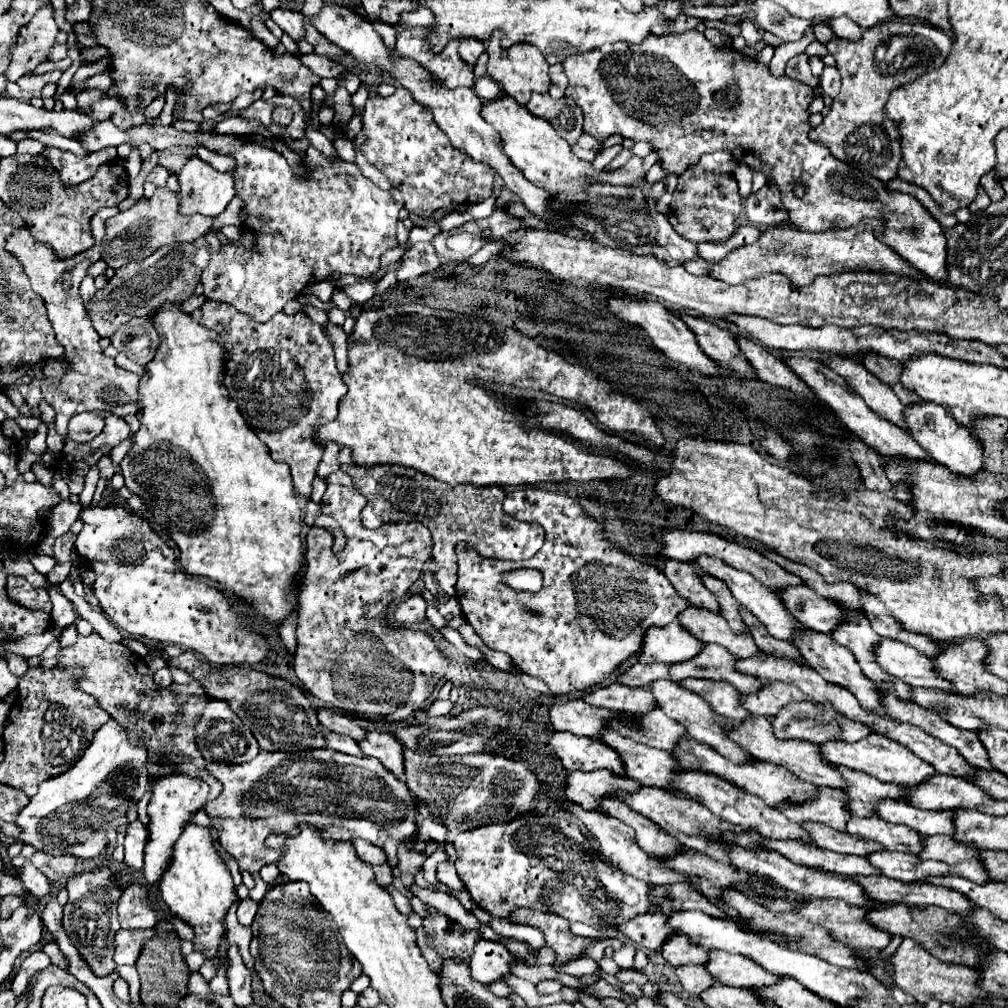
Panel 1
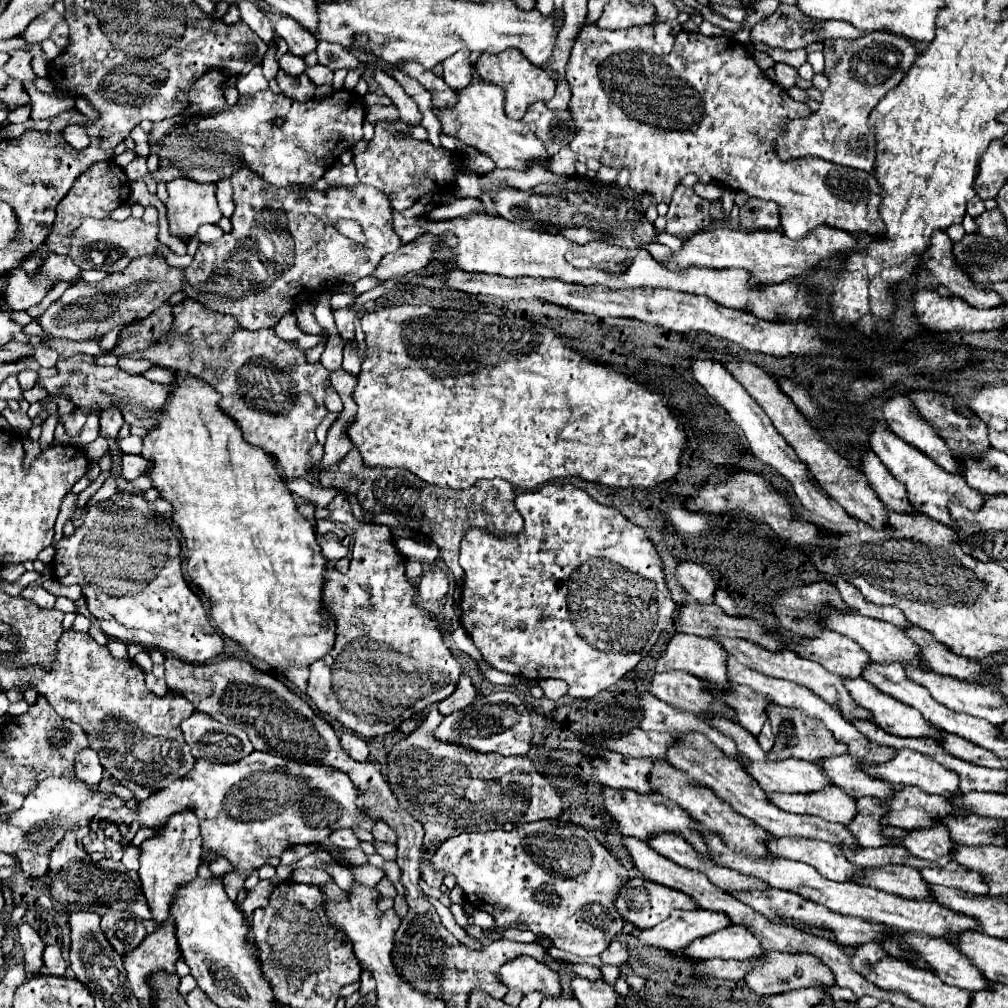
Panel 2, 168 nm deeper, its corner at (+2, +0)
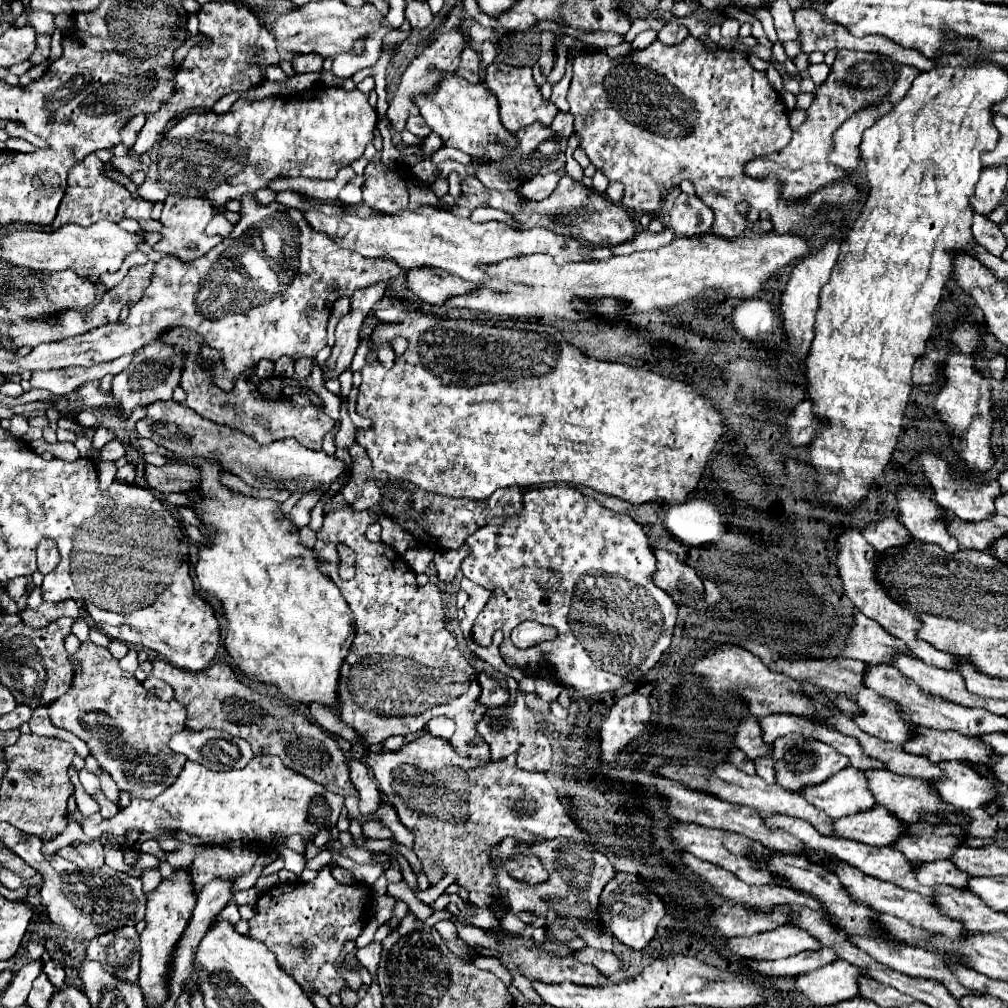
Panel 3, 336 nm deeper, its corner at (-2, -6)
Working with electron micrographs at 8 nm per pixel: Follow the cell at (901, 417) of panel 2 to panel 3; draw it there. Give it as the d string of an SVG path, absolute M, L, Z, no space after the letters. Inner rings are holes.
M923 448L923 456L919 456L919 462L935 490L935 500L939 502L939 506L943 510L953 512L959 520L965 520L965 522L981 522L983 518L989 518L995 512L995 498L999 498L999 494L1003 494L1001 486L995 480L989 484L975 484L967 476L953 478L949 462L945 458L937 456L931 448Z

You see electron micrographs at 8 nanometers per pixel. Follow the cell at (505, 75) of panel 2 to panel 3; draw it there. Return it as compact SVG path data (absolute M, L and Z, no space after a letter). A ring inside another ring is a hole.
M489 64L487 66L487 72L485 72L487 80L485 86L495 94L497 102L499 102L499 116L501 116L501 122L503 126L509 130L509 132L517 132L533 122L541 122L543 126L551 126L553 118L557 116L557 106L551 104L549 100L545 100L539 92L539 88L535 86L533 82L533 74L531 74L531 68L515 68L515 66L509 66L509 64Z

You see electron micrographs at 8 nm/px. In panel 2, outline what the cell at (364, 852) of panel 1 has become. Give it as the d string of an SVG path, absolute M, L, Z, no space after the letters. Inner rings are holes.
M335 830L335 832L331 834L331 842L333 842L335 846L346 850L358 848L361 843L353 833L353 830Z

